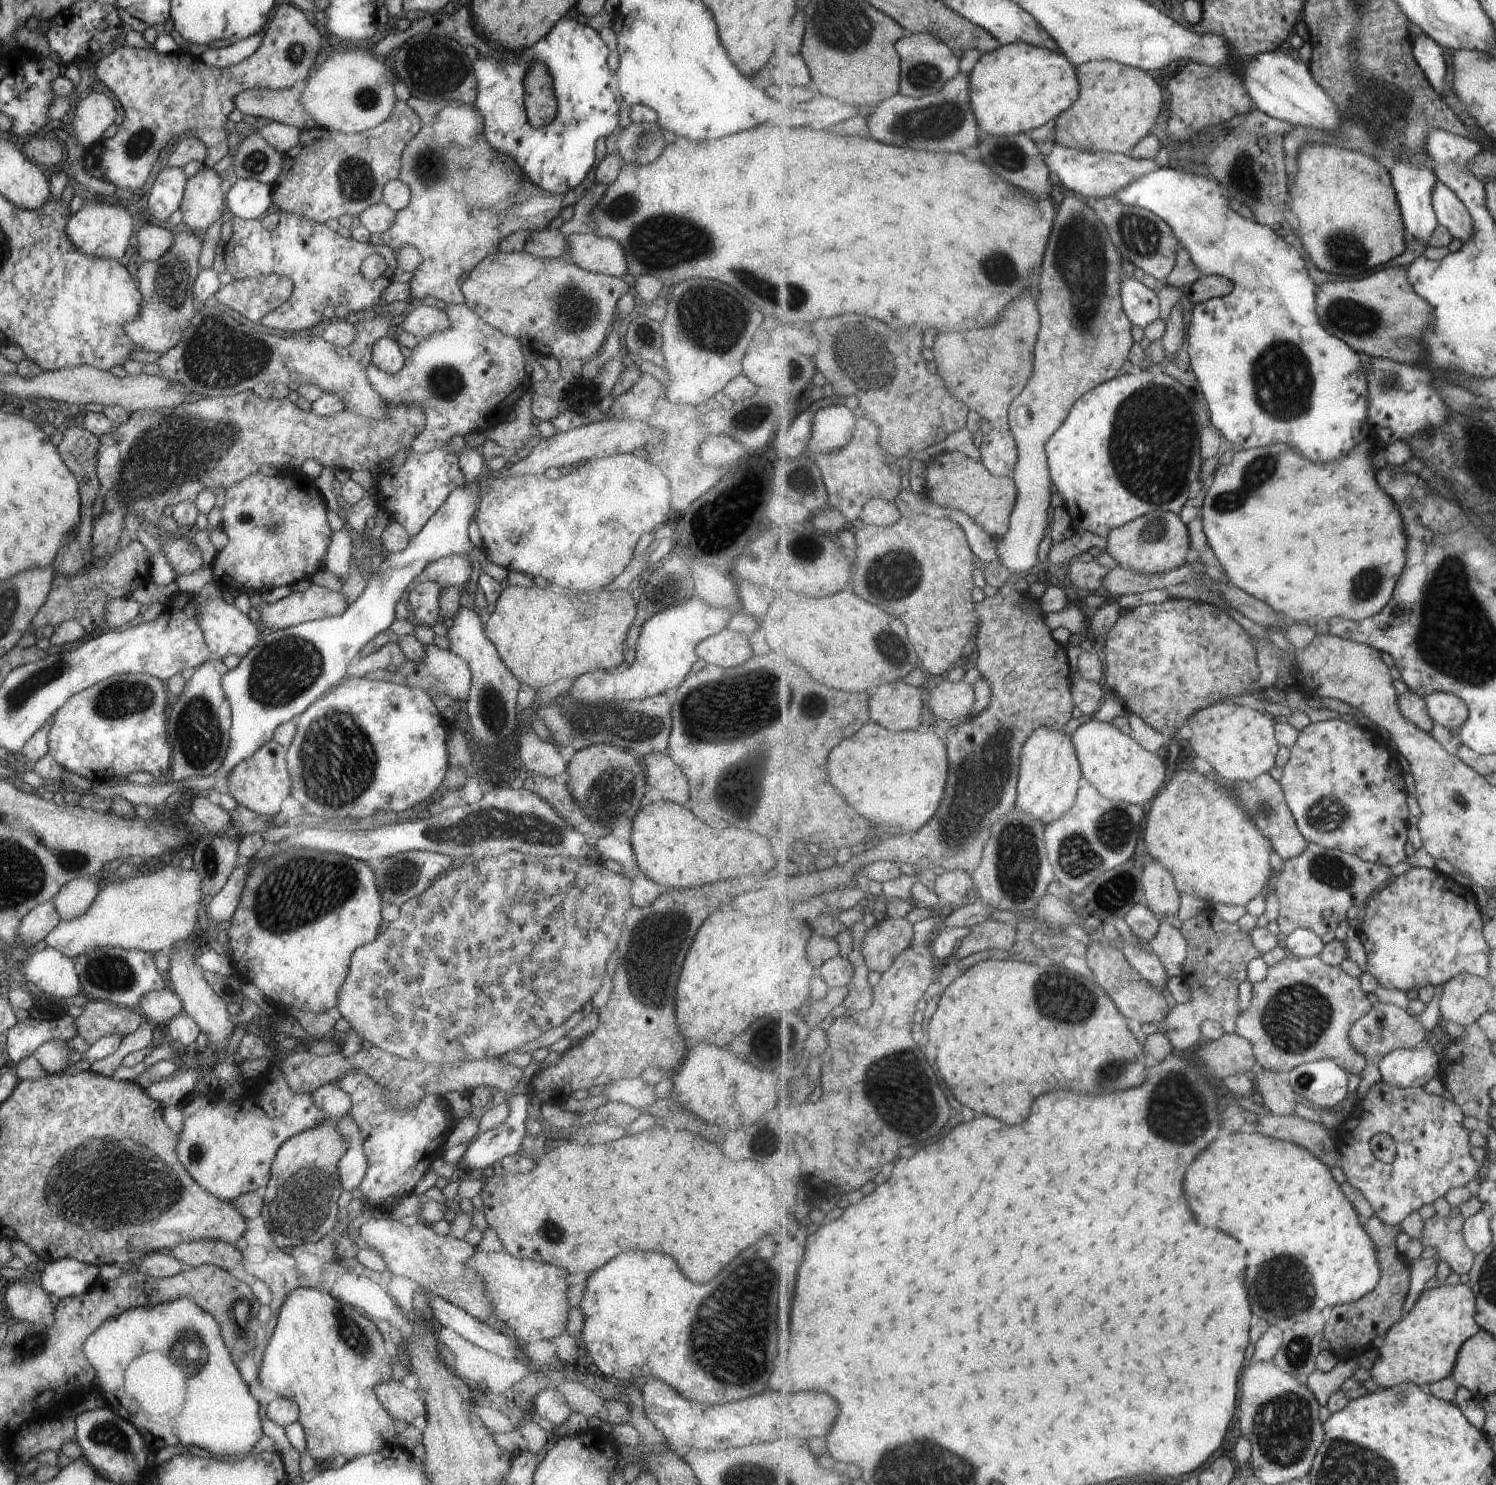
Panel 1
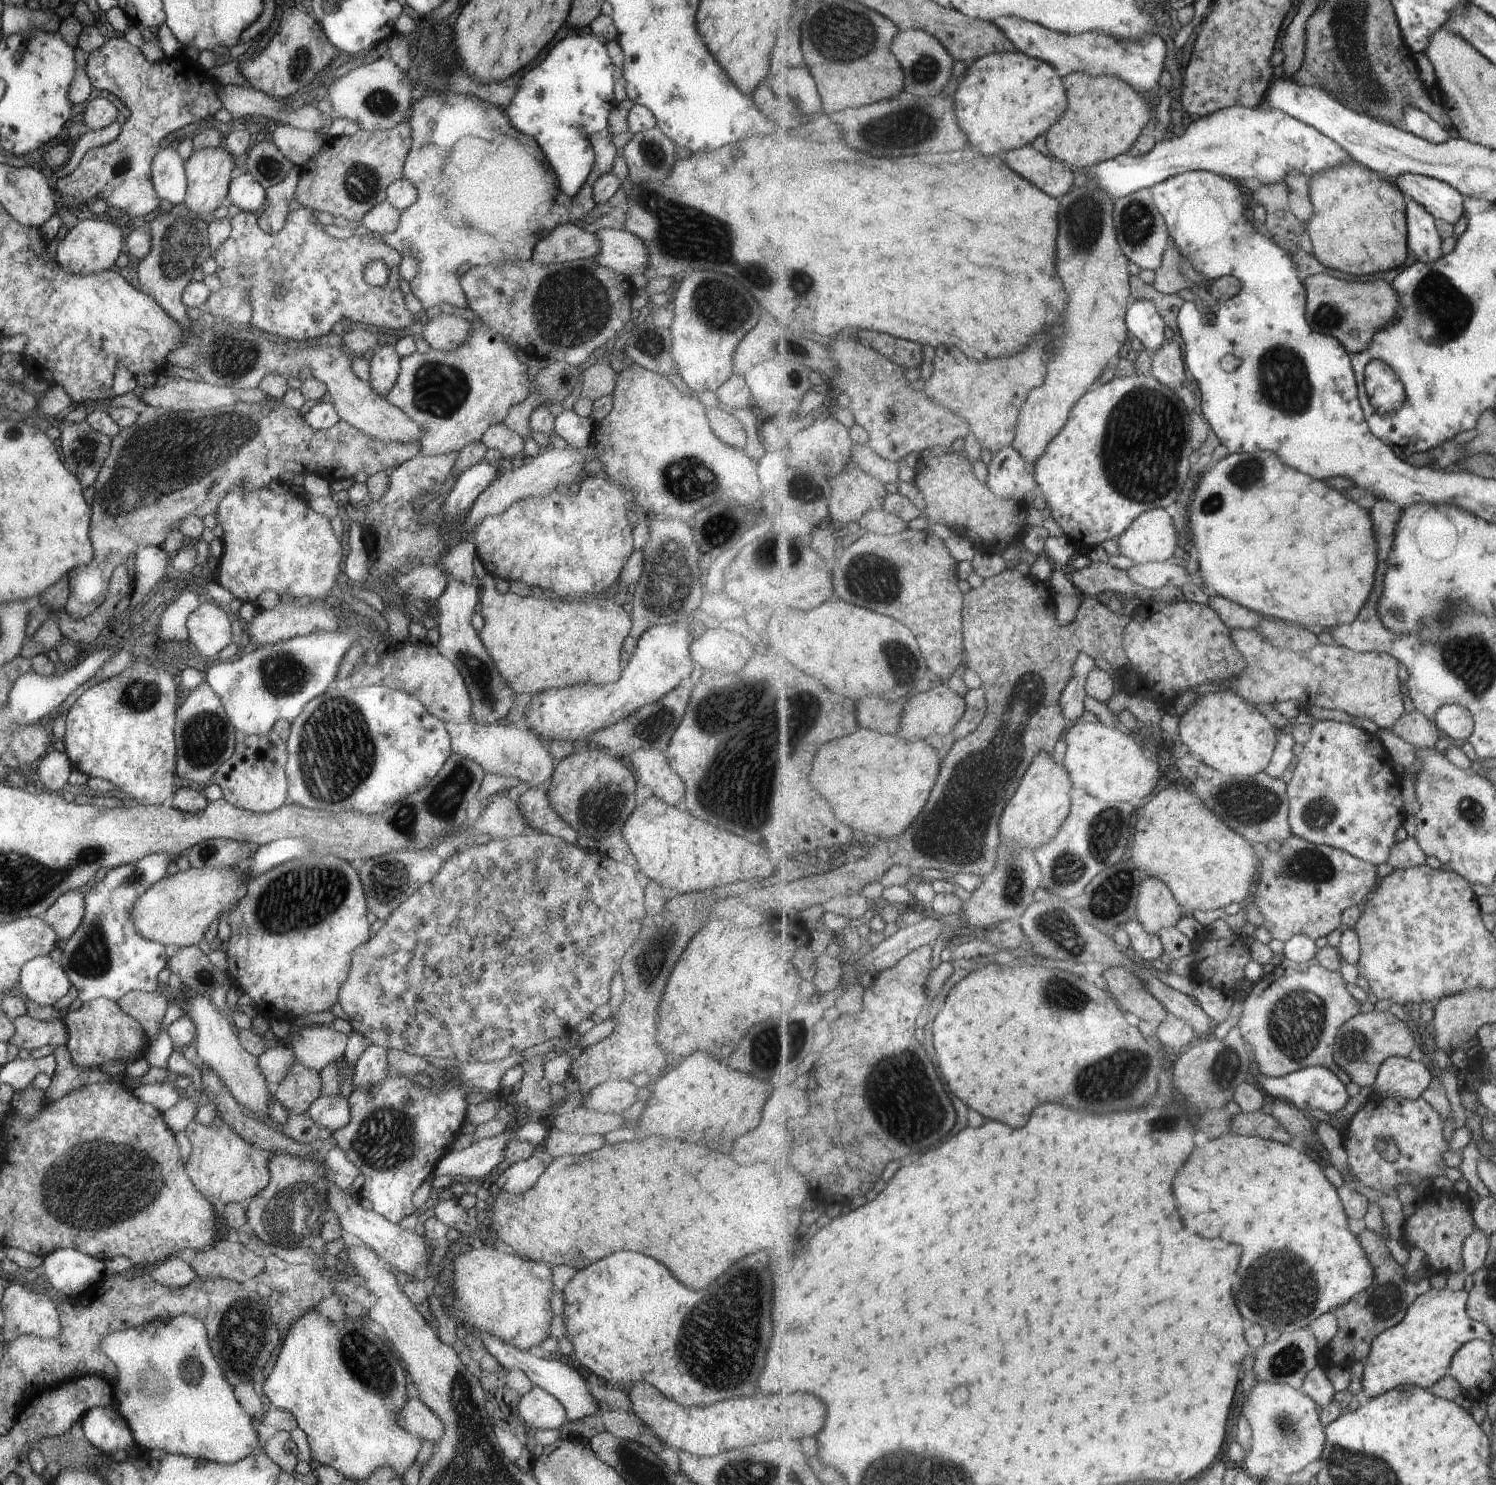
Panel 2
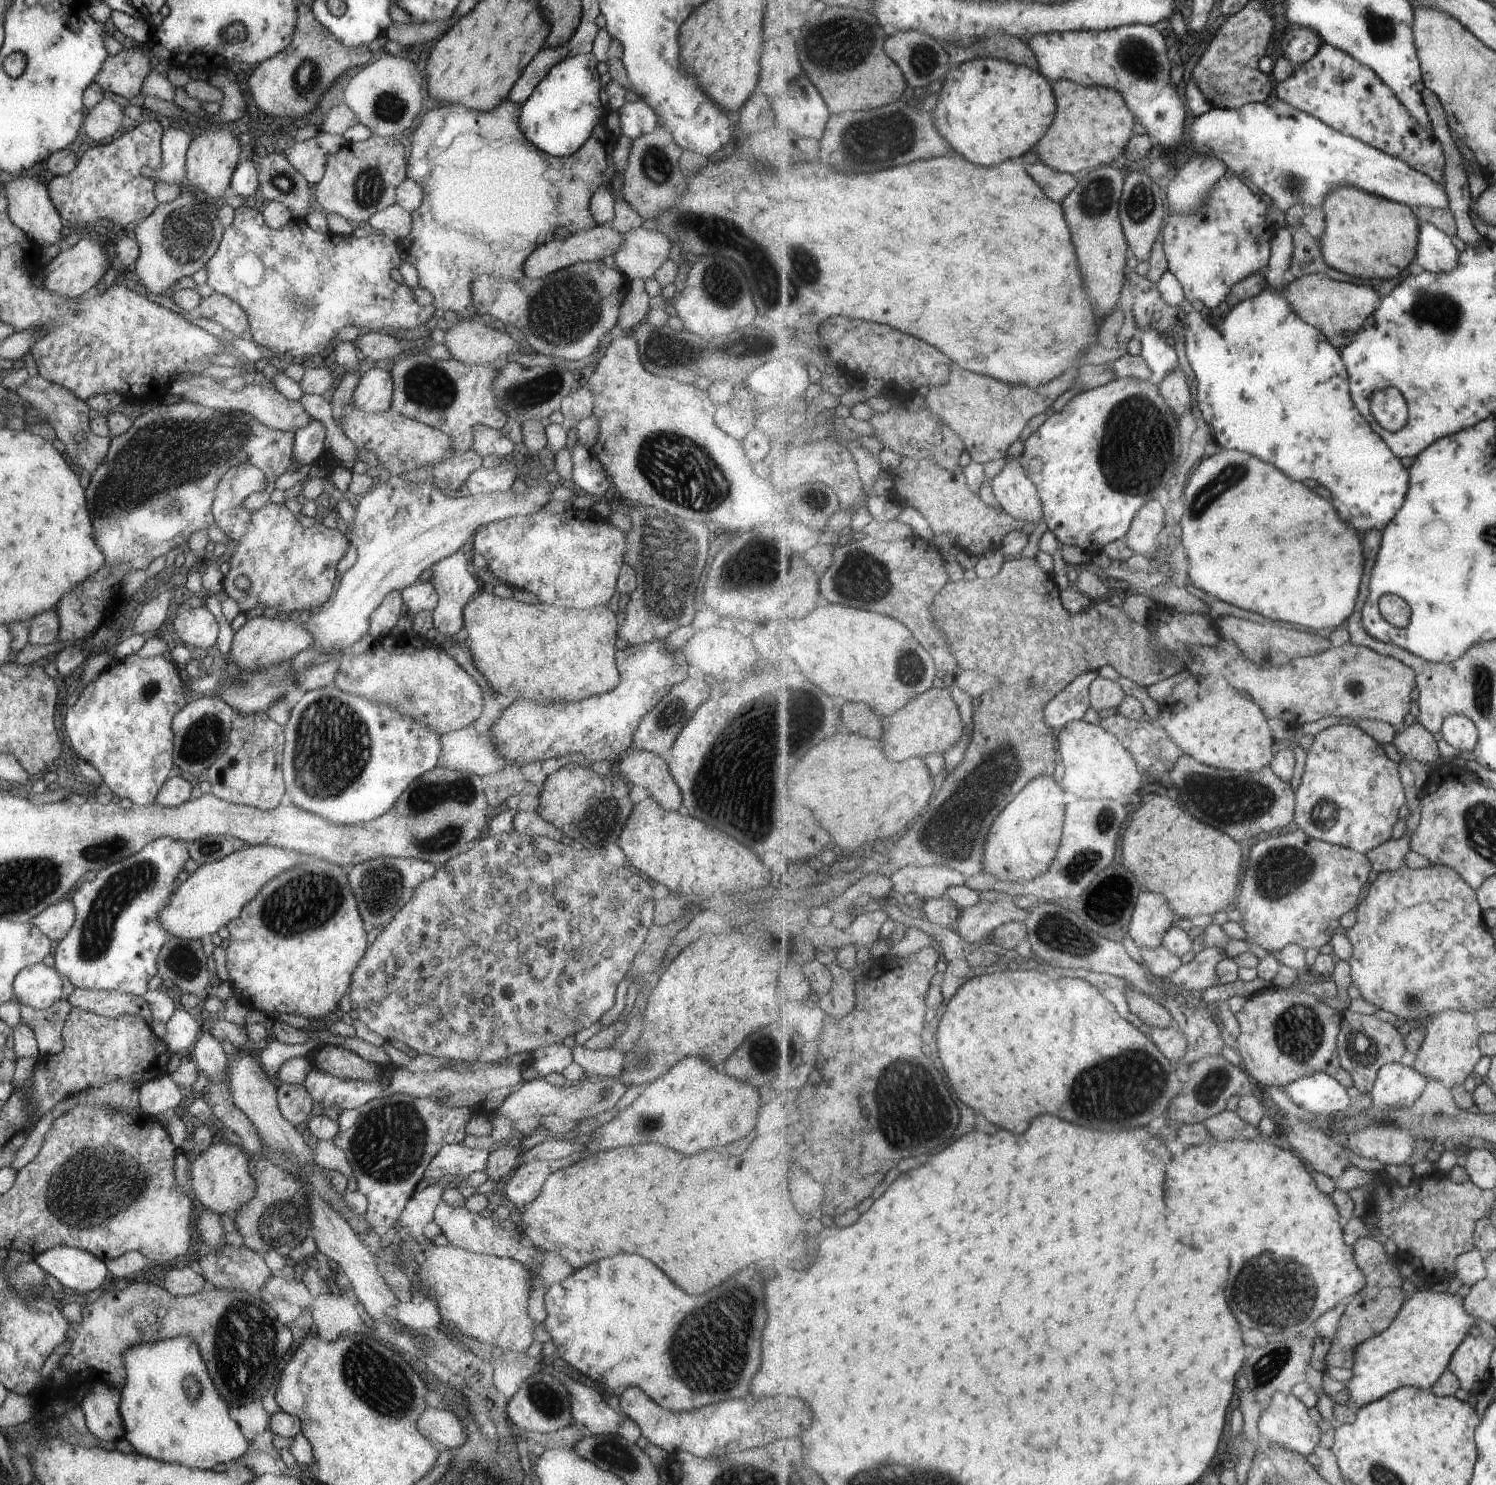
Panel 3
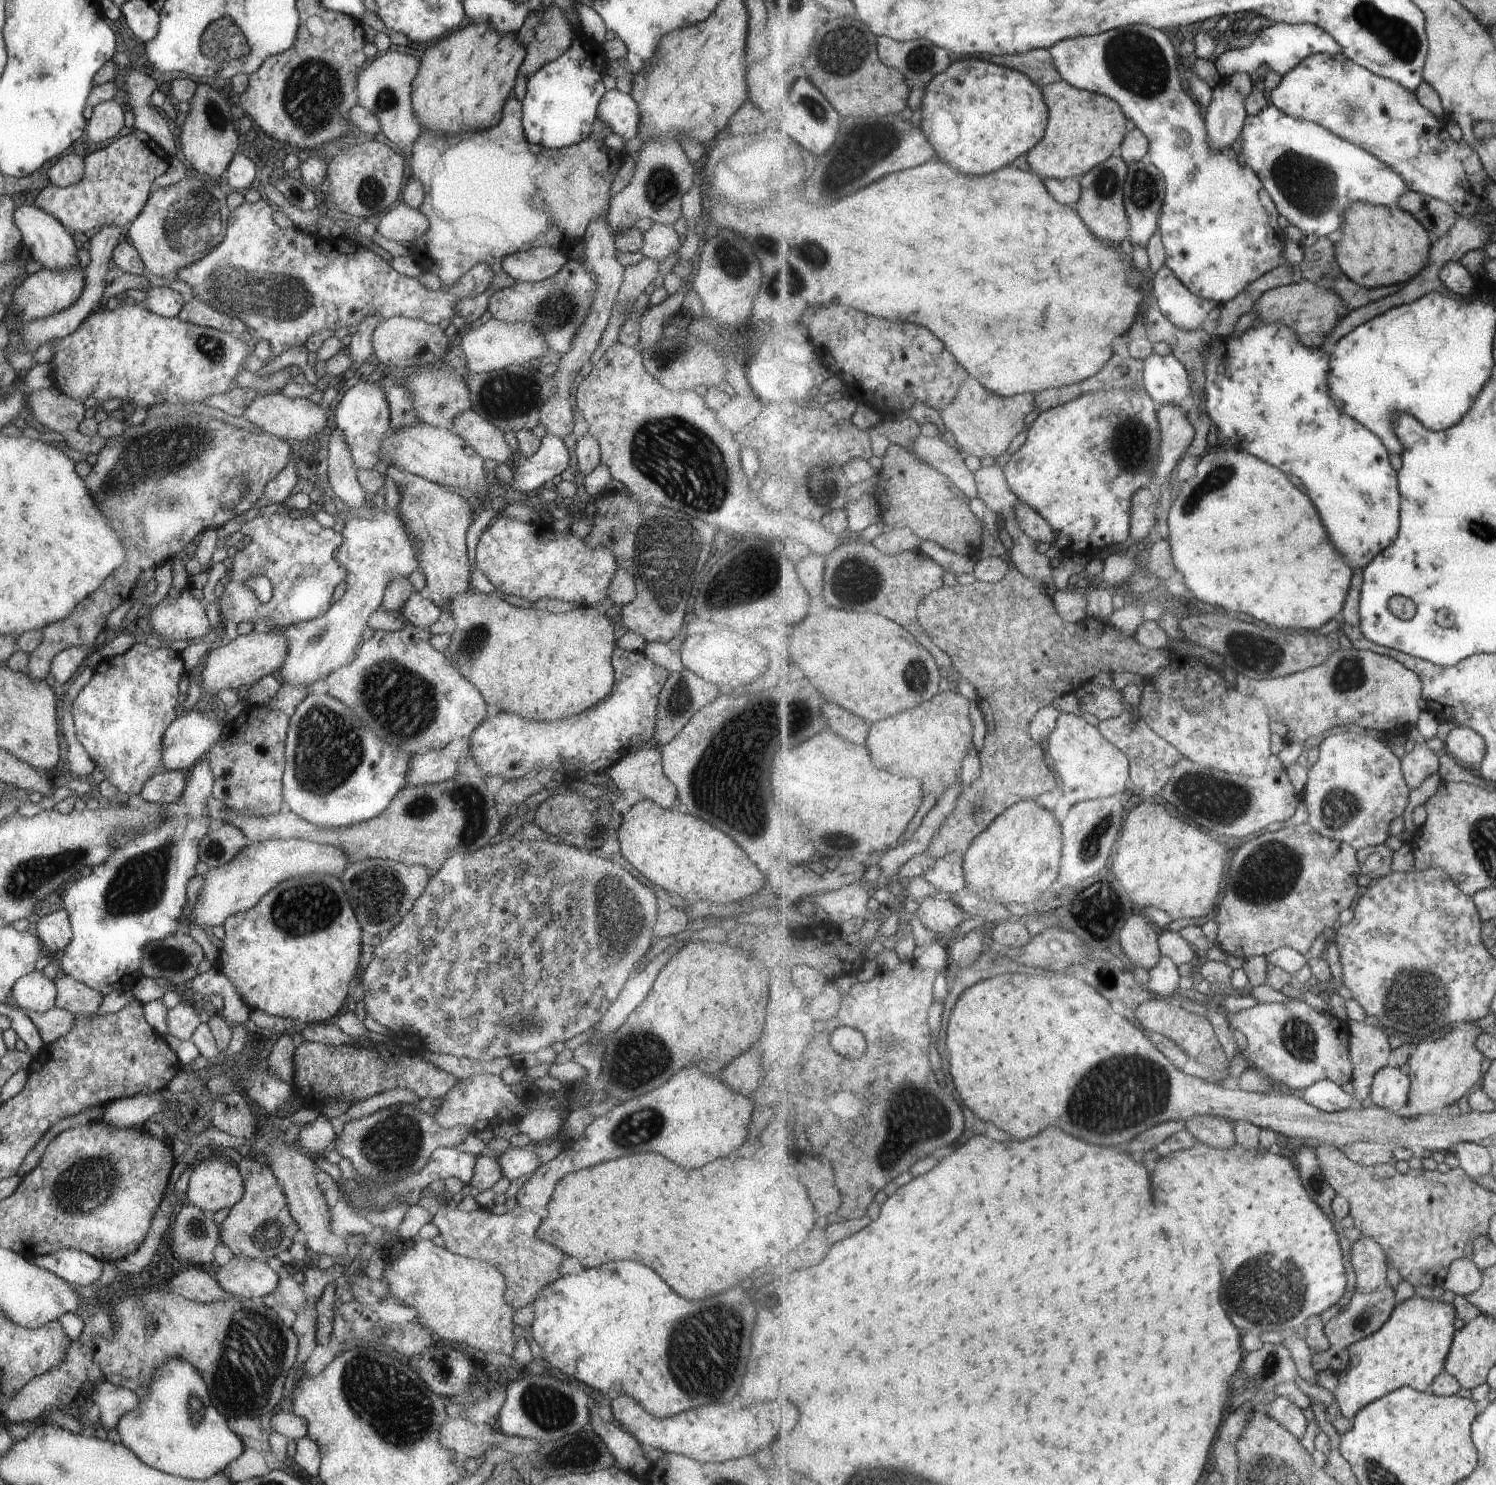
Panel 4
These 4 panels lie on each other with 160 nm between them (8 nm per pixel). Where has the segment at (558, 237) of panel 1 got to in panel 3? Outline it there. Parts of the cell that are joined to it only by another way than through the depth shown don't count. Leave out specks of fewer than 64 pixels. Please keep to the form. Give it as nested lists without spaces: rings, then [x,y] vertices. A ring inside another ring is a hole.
[[[596,224],[590,229],[571,232],[570,236],[565,238],[565,240],[551,239],[549,242],[540,244],[535,250],[531,251],[531,254],[523,261],[522,271],[527,277],[537,278],[577,261],[596,261],[603,258],[603,256],[613,255],[623,240],[622,234],[609,228],[607,224]]]

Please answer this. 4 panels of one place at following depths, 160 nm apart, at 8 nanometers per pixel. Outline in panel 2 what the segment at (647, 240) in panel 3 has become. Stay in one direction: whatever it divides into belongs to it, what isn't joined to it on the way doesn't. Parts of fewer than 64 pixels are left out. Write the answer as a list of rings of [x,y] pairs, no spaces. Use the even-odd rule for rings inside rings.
[[[603,229],[594,232],[598,240],[595,262],[626,278],[644,274],[648,256],[645,245],[637,236],[623,229]]]

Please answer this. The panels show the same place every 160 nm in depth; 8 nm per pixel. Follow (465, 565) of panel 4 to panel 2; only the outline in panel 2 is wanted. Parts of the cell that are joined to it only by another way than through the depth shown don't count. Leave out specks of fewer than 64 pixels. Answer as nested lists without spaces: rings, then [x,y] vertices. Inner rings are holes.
[[[451,579],[447,581],[443,592],[432,601],[438,609],[436,618],[439,637],[436,647],[461,673],[471,699],[472,719],[479,724],[493,724],[507,714],[516,694],[497,672],[489,653],[471,626],[471,616],[478,604],[477,589],[478,585],[475,582]]]

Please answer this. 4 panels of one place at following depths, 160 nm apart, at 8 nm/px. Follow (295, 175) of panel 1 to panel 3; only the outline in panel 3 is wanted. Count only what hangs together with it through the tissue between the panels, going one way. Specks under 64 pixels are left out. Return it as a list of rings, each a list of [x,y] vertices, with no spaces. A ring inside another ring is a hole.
[[[371,135],[361,142],[345,142],[335,153],[330,154],[324,166],[324,173],[319,182],[315,183],[315,200],[323,212],[334,212],[345,220],[364,222],[377,211],[395,203],[395,188],[406,178],[407,142],[393,137]]]

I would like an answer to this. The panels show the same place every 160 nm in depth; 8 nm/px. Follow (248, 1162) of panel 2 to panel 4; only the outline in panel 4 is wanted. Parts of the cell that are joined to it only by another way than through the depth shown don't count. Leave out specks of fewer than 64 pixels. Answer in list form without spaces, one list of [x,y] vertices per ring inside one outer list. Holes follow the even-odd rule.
[[[218,1154],[193,1166],[183,1194],[186,1202],[211,1215],[220,1208],[230,1209],[242,1192],[242,1178],[235,1163]]]

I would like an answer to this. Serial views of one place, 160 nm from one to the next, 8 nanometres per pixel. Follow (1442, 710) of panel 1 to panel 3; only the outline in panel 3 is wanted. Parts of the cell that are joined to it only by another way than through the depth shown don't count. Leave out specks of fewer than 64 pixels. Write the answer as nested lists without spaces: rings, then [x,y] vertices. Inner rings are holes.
[[[1453,715],[1445,719],[1442,738],[1460,752],[1473,752],[1480,739],[1480,732],[1465,715]]]

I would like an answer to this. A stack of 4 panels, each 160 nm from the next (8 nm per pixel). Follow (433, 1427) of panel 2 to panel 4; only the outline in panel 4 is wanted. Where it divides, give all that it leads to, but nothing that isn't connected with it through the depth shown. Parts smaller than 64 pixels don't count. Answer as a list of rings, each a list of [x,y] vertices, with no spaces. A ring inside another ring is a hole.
[[[463,1416],[443,1421],[439,1427],[440,1443],[465,1458],[481,1459],[487,1449],[505,1450],[514,1454],[531,1454],[541,1442],[535,1439],[504,1435],[498,1428],[492,1429],[485,1423],[472,1423]]]

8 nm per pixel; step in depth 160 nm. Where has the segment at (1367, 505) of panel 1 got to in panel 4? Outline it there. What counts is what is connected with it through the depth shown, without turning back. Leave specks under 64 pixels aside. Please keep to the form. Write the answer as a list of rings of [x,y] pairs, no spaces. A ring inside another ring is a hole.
[[[1227,446],[1219,452],[1211,452],[1202,457],[1197,465],[1195,478],[1183,482],[1181,489],[1174,499],[1168,514],[1169,538],[1172,546],[1172,557],[1176,569],[1182,573],[1184,584],[1193,598],[1212,605],[1215,610],[1229,614],[1244,613],[1257,620],[1262,620],[1268,625],[1275,625],[1280,630],[1318,631],[1333,619],[1341,617],[1344,610],[1348,592],[1352,587],[1354,572],[1347,560],[1335,550],[1331,544],[1325,526],[1321,522],[1321,516],[1315,508],[1315,504],[1309,500],[1307,494],[1299,492],[1299,488],[1275,466],[1251,456],[1247,451],[1235,450],[1233,446]]]

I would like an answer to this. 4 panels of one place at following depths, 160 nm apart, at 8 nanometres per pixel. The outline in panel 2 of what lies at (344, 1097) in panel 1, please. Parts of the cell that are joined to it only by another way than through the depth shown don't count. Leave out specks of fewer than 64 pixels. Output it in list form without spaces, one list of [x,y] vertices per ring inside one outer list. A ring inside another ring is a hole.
[[[318,1096],[305,1113],[318,1127],[330,1130],[331,1133],[345,1126],[350,1119],[350,1108],[341,1096]]]

